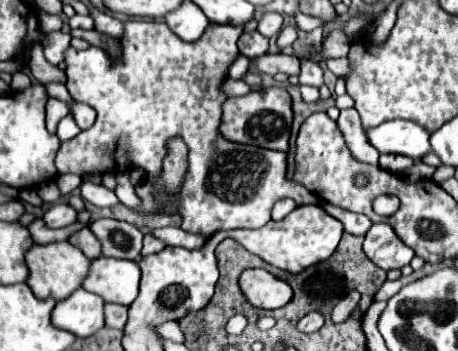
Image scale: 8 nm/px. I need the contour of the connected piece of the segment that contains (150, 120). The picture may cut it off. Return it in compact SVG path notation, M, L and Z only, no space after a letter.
M126 21L126 31L120 37L120 57L110 57L100 47L88 47L86 51L68 49L66 51L66 77L68 91L72 99L82 101L96 109L96 123L78 133L74 139L64 141L60 145L56 167L58 173L74 173L80 177L86 175L106 175L106 173L124 173L126 169L142 167L152 181L162 177L162 159L168 153L168 141L174 137L184 139L188 145L188 169L178 193L160 191L154 195L156 205L168 207L170 201L176 201L178 215L182 217L182 229L190 233L202 233L210 237L220 229L258 229L270 221L272 205L278 199L290 197L298 205L318 203L318 197L310 195L302 185L286 179L286 153L262 149L254 145L242 145L234 141L226 141L218 131L222 121L222 105L226 101L226 93L222 85L228 77L228 67L238 57L236 41L242 35L242 27L234 25L210 25L206 33L194 41L184 43L176 37L164 21Z

